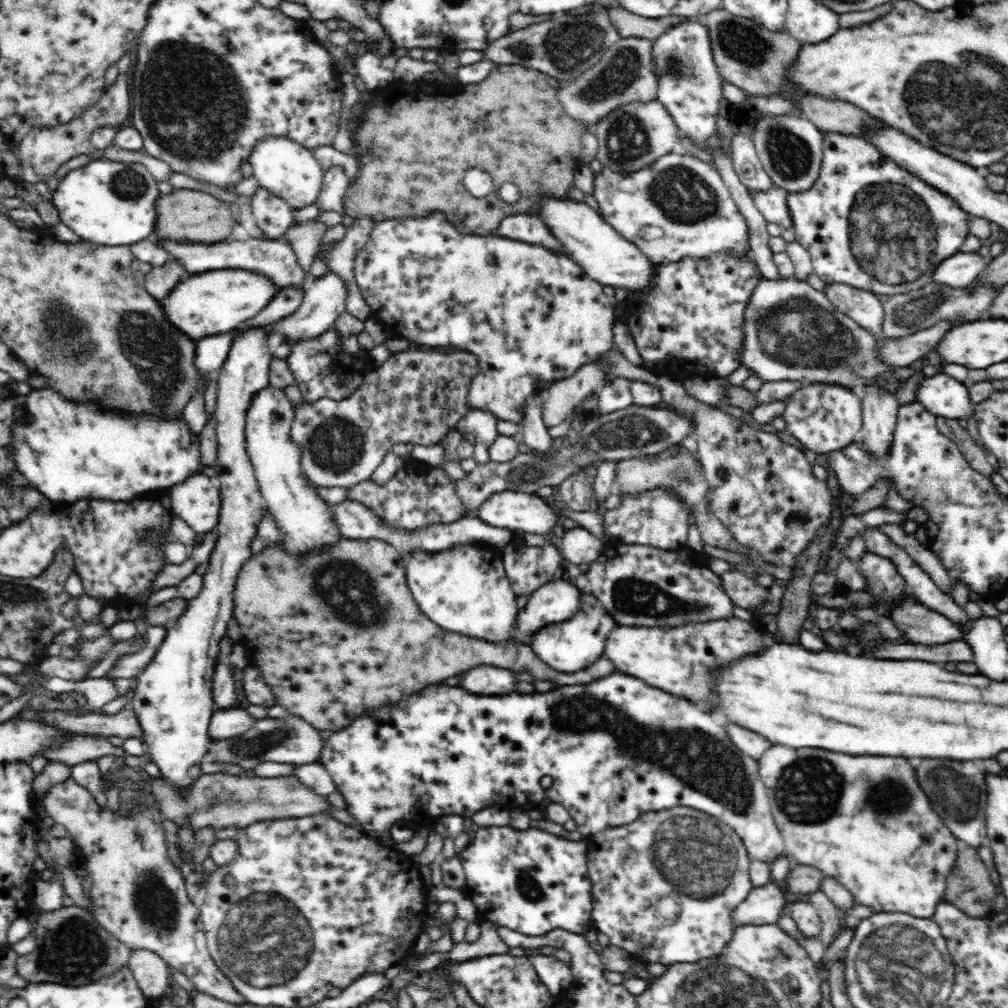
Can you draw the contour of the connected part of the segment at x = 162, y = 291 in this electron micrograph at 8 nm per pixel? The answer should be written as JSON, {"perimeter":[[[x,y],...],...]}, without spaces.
{"perimeter":[[[174,259],[168,260],[164,266],[151,266],[141,280],[143,287],[158,301],[162,300],[184,276],[183,266]]]}

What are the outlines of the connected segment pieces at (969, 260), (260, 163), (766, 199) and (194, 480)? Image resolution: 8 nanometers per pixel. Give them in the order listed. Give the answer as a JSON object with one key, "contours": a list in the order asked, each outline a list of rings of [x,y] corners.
{"contours":[[[[958,252],[945,258],[935,268],[933,282],[938,286],[949,286],[949,288],[966,288],[980,274],[986,266],[984,257],[974,253]]],[[[269,136],[253,146],[251,155],[246,160],[252,166],[252,176],[262,188],[283,198],[293,209],[297,210],[313,204],[318,198],[323,185],[325,171],[313,151],[294,142],[290,138]]],[[[782,188],[756,191],[752,196],[756,208],[764,215],[767,222],[779,224],[782,229],[792,228],[792,217],[786,203],[788,191]]],[[[198,472],[171,487],[171,511],[198,535],[215,530],[221,510],[221,487],[217,480]]]]}

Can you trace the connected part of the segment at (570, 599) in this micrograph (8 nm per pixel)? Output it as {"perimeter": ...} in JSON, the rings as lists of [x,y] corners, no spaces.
{"perimeter":[[[562,578],[553,579],[529,595],[526,607],[518,611],[517,623],[515,624],[517,627],[515,628],[515,635],[512,641],[516,641],[519,644],[528,643],[530,636],[534,632],[538,632],[546,625],[564,622],[572,618],[580,606],[582,606],[581,590],[575,584],[570,583],[570,581]]]}

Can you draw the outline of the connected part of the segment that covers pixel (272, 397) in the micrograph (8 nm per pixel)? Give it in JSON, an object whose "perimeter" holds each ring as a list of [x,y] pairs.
{"perimeter":[[[268,386],[250,403],[246,414],[246,444],[254,476],[261,492],[265,510],[269,510],[280,531],[278,543],[293,556],[304,556],[318,552],[324,546],[336,544],[343,538],[334,515],[332,505],[326,503],[312,487],[306,473],[302,471],[302,449],[290,439],[290,426],[294,422],[294,406],[280,389]]]}

